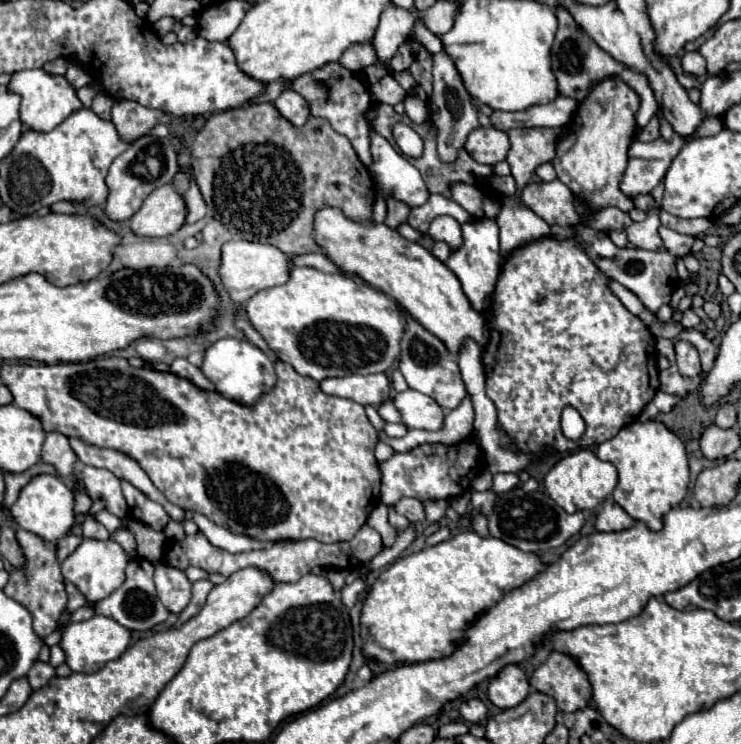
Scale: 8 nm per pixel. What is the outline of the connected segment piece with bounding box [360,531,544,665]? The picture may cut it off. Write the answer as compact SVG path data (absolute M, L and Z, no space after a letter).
M474 531L458 533L448 541L426 547L408 557L400 557L388 569L384 569L378 579L372 583L360 611L360 627L362 633L368 633L368 641L362 647L366 659L376 663L418 663L428 659L446 657L452 653L454 643L462 639L462 631L486 609L502 599L504 593L520 587L524 581L532 579L540 573L544 565L538 555L522 553L496 537L480 537Z

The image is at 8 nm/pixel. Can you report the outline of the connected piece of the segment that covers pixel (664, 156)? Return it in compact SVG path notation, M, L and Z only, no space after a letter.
M678 135L672 137L672 143L664 141L662 137L654 143L634 141L630 145L628 167L620 179L620 191L630 199L640 193L650 193L664 177L670 161L676 157L682 145L684 139Z

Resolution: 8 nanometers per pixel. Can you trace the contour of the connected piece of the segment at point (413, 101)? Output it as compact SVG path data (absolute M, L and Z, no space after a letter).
M406 97L404 99L406 105L406 115L414 121L414 123L424 123L430 117L430 107L426 101L422 101L420 97Z

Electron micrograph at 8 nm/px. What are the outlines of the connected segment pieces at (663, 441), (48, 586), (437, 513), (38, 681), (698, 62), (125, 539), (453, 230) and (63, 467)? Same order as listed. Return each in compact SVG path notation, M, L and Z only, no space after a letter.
M634 421L614 437L598 445L598 459L610 461L618 469L618 485L612 493L614 501L636 521L644 521L650 531L664 527L664 515L682 503L690 483L688 459L684 443L656 421Z
M8 515L8 521L10 521L10 525L12 525L14 533L16 533L16 541L22 547L22 553L24 553L26 561L24 561L22 567L14 567L10 571L4 593L10 599L24 605L32 613L34 633L38 637L46 637L56 629L58 617L64 611L66 601L68 601L68 595L66 595L66 589L64 589L64 575L60 571L60 561L56 557L56 551L46 541L42 541L38 535L28 533L22 527L18 527L18 523L10 515Z
M444 499L442 501L426 501L424 509L426 509L426 519L430 523L436 523L436 521L440 521L446 515L448 501L444 501Z
M36 661L36 663L32 665L32 669L28 671L26 679L28 679L30 687L36 691L36 689L42 689L54 675L56 675L56 673L54 673L54 667L52 667L50 663L40 663L40 661Z
M684 51L682 53L682 69L694 77L706 77L706 61L698 51Z
M120 529L120 531L114 531L112 535L110 535L110 539L112 541L116 541L116 543L120 543L128 553L136 553L136 541L134 541L134 535L130 533L130 531L126 531L126 529Z
M436 217L430 223L428 235L434 241L446 241L450 249L458 249L462 245L462 233L460 233L460 223L454 221L452 217Z
M46 433L46 441L42 445L42 463L52 465L60 479L66 479L74 473L76 455L68 445L68 437L62 433Z

